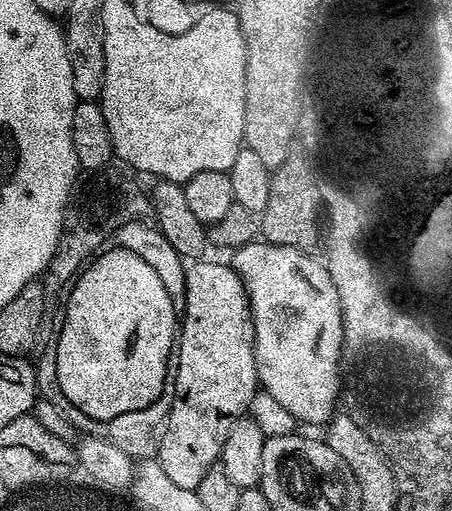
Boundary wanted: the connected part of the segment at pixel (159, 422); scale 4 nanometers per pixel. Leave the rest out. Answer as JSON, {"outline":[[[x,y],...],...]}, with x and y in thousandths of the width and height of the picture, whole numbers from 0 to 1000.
{"outline":[[[133,597],[102,601],[95,609],[93,624],[86,628],[86,650],[80,654],[80,681],[71,703],[77,722],[80,763],[91,779],[97,779],[115,793],[124,793],[131,804],[146,816],[146,824],[164,832],[170,845],[186,851],[226,857],[235,865],[261,875],[274,883],[285,894],[305,900],[338,900],[352,892],[358,865],[367,857],[378,838],[381,806],[389,798],[389,775],[396,763],[398,738],[398,705],[405,693],[407,644],[398,632],[381,646],[385,667],[378,675],[378,695],[372,701],[369,738],[363,746],[361,769],[381,773],[381,781],[372,781],[372,804],[363,804],[363,796],[345,796],[336,787],[323,800],[299,802],[285,808],[270,808],[268,814],[248,816],[237,822],[208,820],[190,816],[186,808],[168,795],[155,793],[155,785],[146,783],[144,771],[137,769],[135,755],[128,753],[126,742],[126,671],[133,665],[137,636],[144,634],[144,609]]]}

